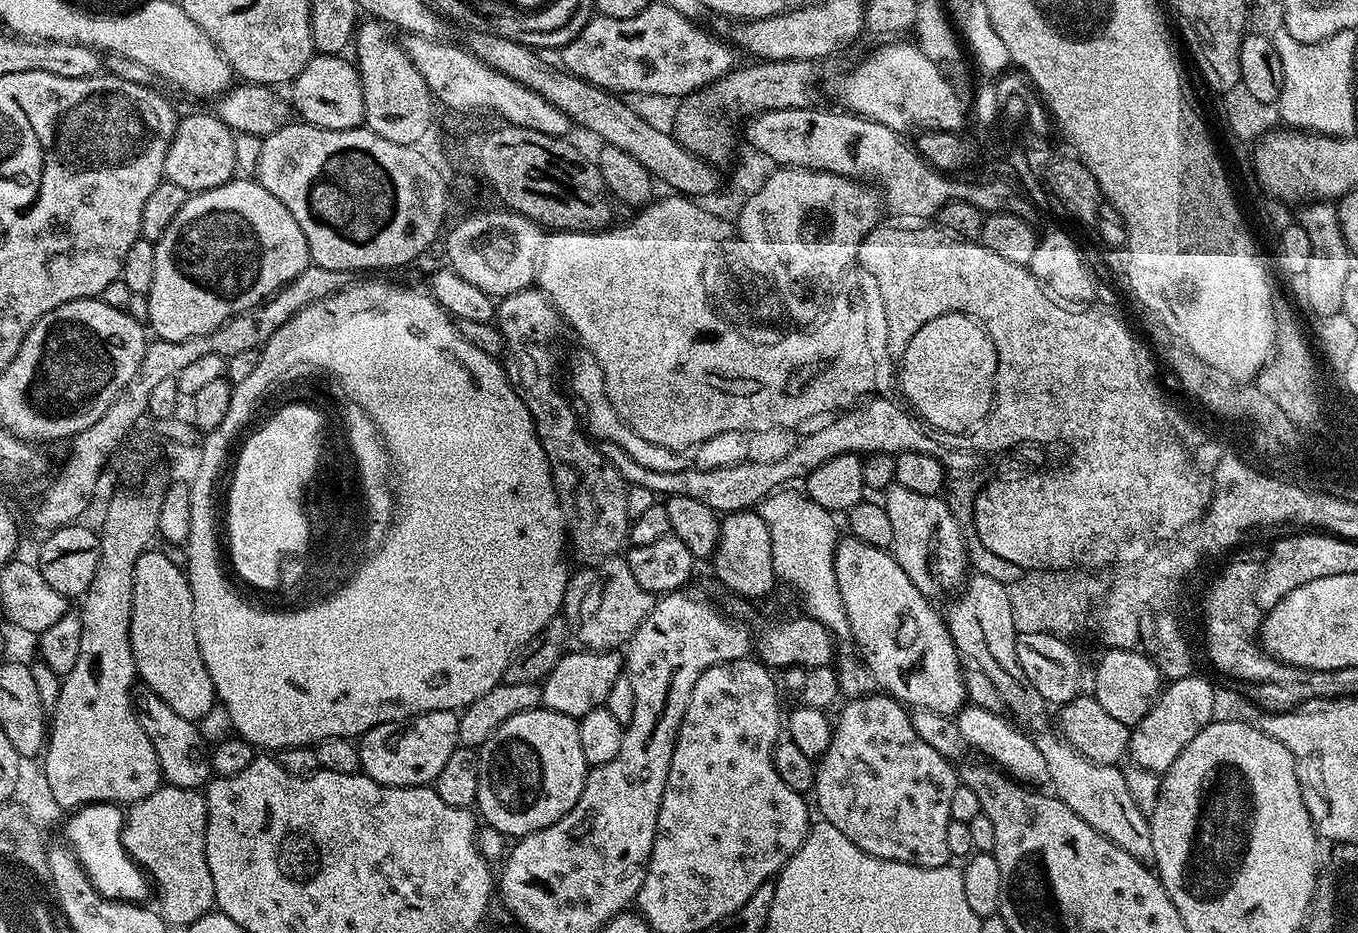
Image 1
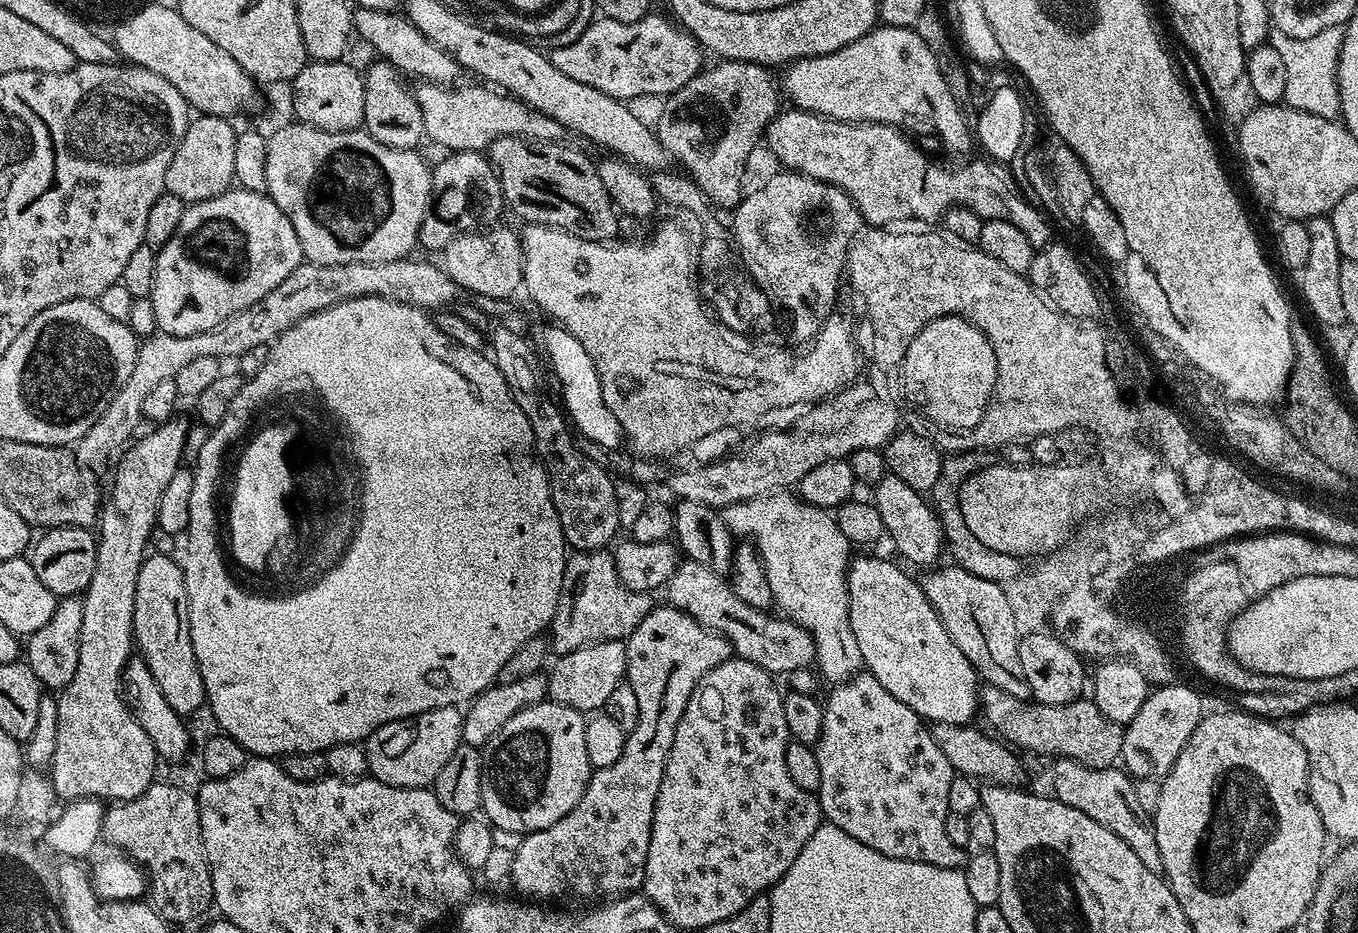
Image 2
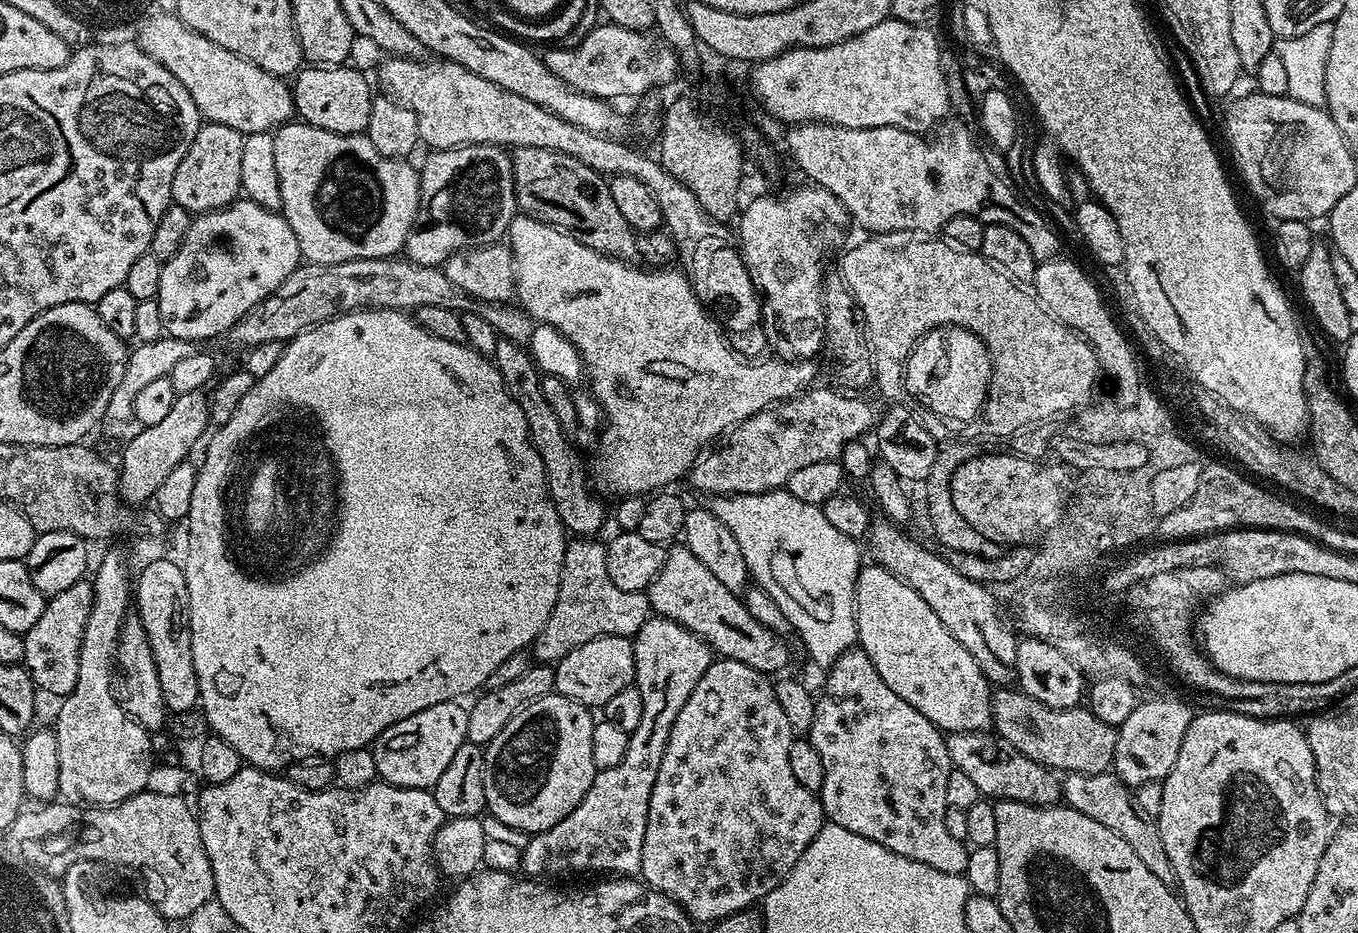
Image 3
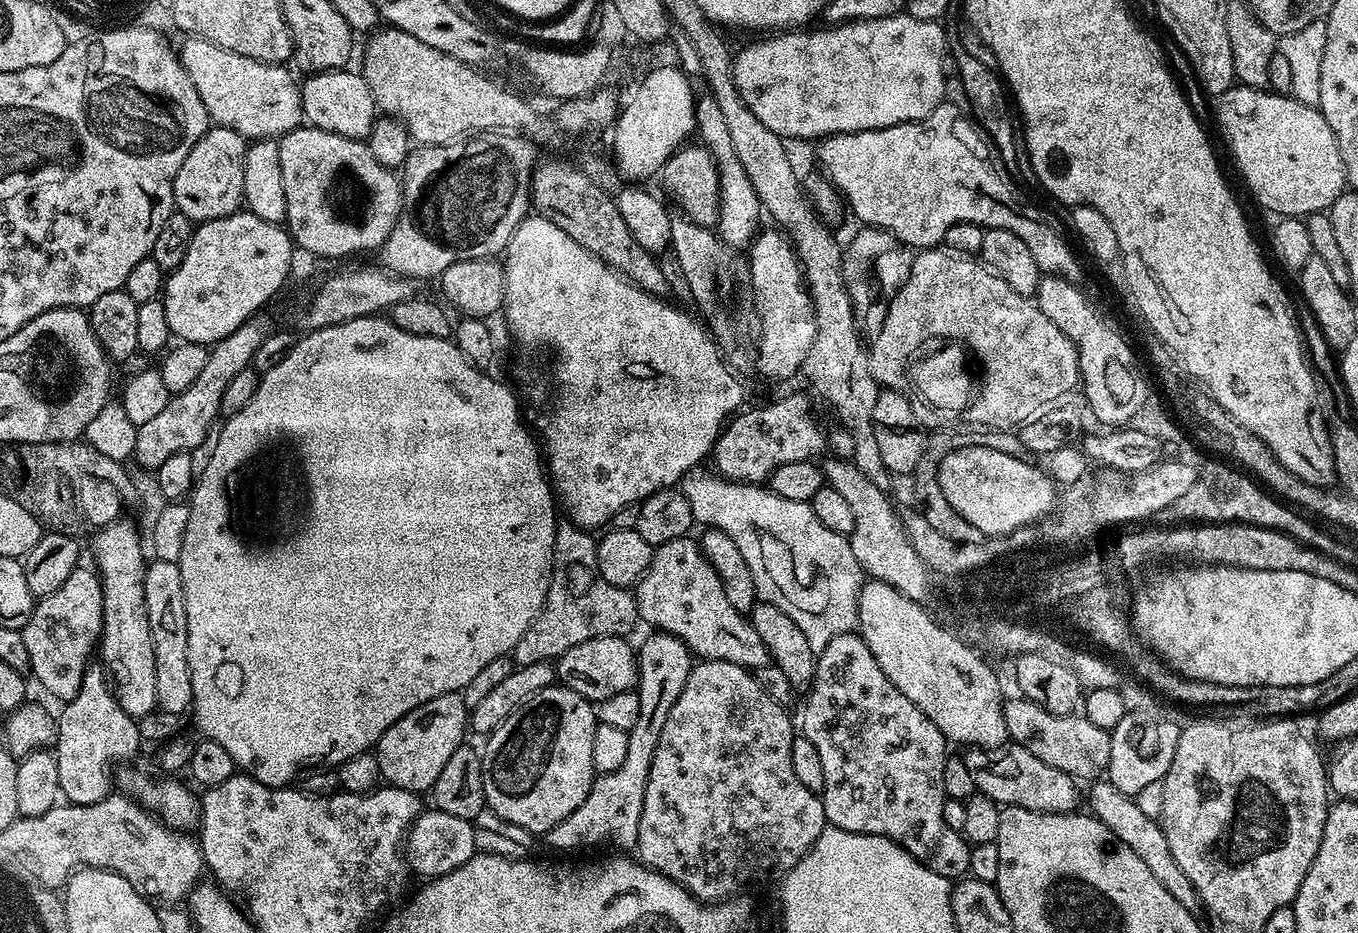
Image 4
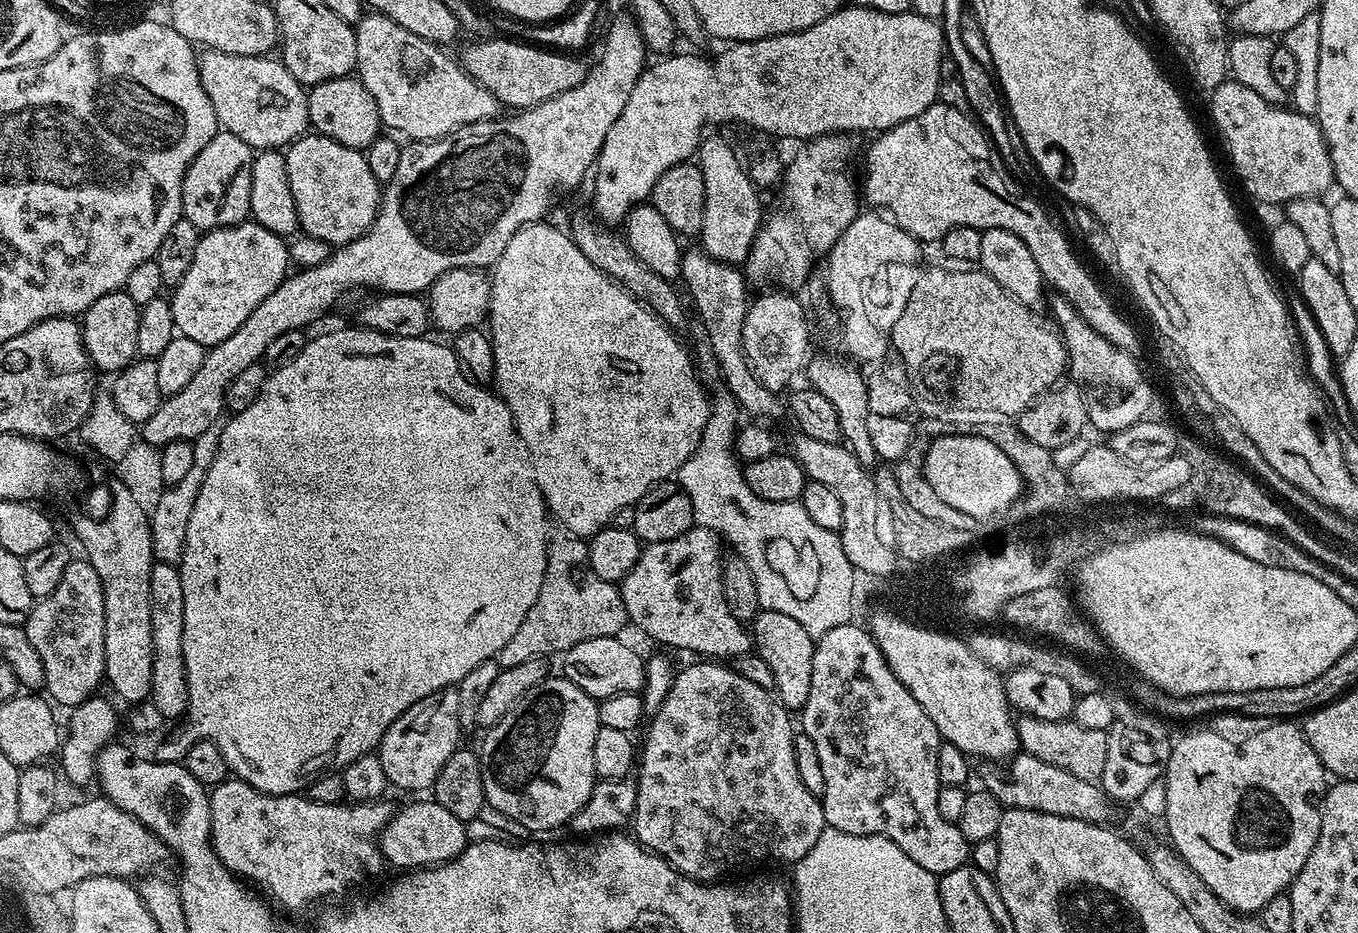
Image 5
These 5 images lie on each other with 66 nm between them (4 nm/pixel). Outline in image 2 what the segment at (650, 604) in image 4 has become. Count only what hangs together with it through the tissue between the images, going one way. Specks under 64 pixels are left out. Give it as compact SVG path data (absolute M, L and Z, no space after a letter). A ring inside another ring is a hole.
M681 559L675 574L667 582L667 592L667 603L671 607L690 614L704 628L728 639L733 653L739 659L754 662L754 666L773 674L791 674L800 668L813 667L816 643L806 629L787 618L768 616L772 614L754 606L746 606L746 602L734 594L731 583L714 570L706 570L706 566L693 560Z

